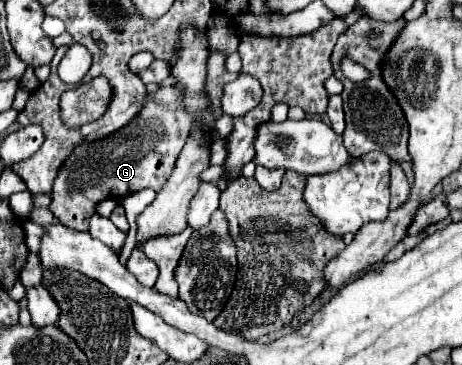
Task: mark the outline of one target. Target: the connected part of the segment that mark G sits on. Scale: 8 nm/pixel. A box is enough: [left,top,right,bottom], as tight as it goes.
[49,87,193,231]

